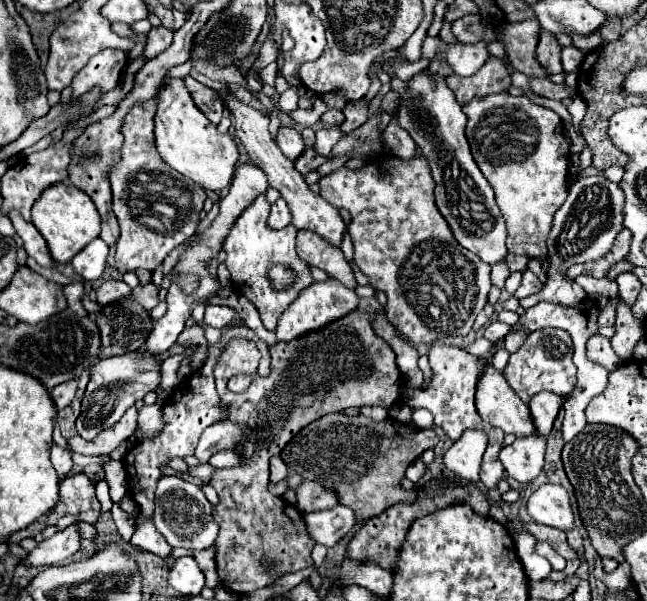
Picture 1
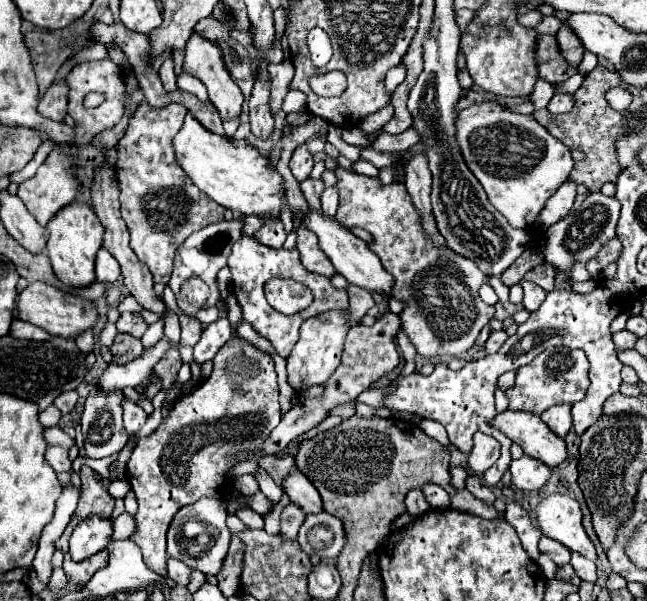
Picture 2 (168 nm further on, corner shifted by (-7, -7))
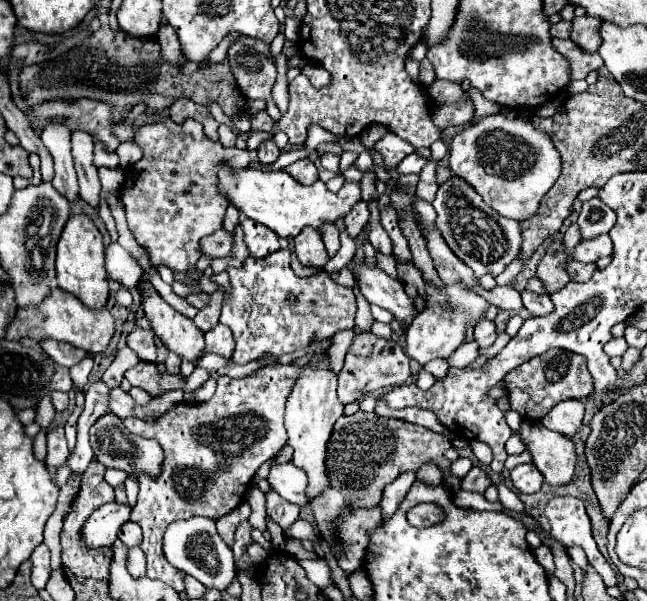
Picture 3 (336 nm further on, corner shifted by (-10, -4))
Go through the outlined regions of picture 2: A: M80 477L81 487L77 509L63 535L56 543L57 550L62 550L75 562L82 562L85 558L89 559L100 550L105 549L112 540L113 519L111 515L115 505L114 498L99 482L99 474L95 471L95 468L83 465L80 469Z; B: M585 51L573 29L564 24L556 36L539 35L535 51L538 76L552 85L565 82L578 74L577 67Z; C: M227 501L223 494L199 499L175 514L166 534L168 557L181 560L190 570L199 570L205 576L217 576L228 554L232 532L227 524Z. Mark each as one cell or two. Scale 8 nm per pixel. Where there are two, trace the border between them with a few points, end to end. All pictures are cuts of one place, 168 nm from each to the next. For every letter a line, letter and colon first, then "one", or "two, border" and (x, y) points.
A: two, border (110, 517), (96, 513), (87, 515), (70, 533), (67, 553)
B: two, border (556, 36), (560, 54), (571, 65), (576, 67)
C: one

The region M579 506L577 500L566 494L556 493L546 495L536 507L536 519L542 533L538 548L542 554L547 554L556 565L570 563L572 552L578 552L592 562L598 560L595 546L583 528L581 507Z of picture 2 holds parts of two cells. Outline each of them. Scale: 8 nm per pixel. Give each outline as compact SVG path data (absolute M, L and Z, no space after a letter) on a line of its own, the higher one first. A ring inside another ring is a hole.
M556 493L546 495L536 507L536 519L542 535L557 540L572 552L596 562L598 554L583 528L577 500Z
M541 535L541 539L538 542L538 548L542 554L547 554L556 565L563 565L570 563L571 551L557 540L552 540L545 535Z

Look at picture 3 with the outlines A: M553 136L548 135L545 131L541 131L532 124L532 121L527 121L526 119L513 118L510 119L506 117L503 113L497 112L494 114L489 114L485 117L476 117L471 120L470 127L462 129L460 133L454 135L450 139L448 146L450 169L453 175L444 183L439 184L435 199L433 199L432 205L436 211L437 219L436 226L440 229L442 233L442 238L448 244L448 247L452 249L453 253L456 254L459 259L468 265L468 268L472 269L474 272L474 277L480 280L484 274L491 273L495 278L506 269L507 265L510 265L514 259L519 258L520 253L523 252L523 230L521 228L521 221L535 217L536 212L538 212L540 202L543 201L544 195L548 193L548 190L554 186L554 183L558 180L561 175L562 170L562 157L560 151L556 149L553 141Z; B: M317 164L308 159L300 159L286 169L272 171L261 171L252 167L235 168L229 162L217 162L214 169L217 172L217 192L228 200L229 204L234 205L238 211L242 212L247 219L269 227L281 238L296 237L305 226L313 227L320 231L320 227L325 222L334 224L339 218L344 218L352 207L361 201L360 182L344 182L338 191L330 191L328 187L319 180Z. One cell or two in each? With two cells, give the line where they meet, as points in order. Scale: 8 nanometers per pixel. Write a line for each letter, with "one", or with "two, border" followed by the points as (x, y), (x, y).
A: two, border (453, 174), (461, 176), (471, 184), (483, 200), (499, 214), (520, 221)
B: two, border (286, 169), (293, 178), (302, 184), (310, 184), (319, 180)

